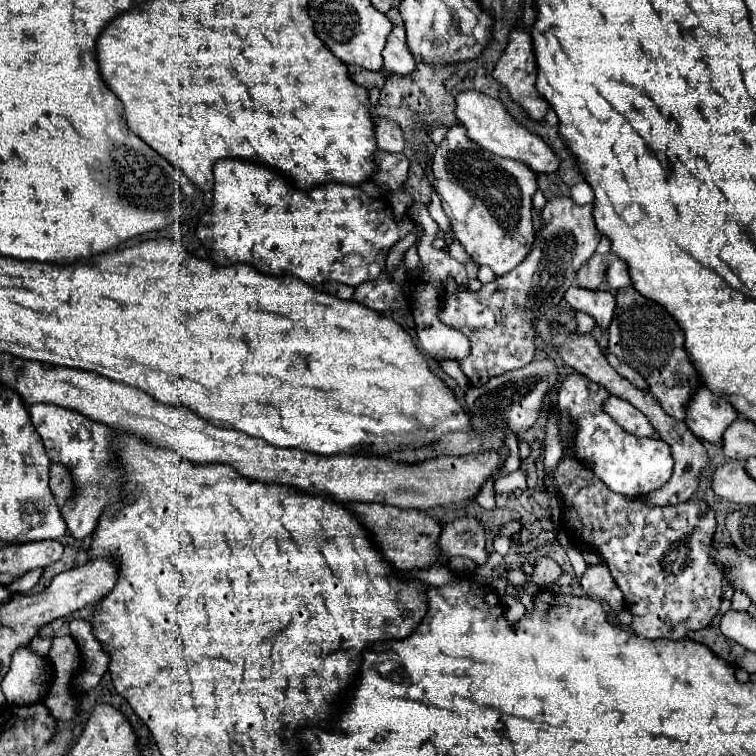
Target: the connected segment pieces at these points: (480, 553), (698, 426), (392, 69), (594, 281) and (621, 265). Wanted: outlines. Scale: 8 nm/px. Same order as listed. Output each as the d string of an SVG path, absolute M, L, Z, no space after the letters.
M461 517L453 523L447 523L441 531L441 537L437 539L437 549L441 549L447 559L463 555L477 565L483 565L489 559L485 549L485 529L477 519L471 517Z
M703 387L689 401L685 423L695 437L721 445L723 431L737 419L737 415L739 413L733 409L733 405Z
M395 25L393 31L389 33L387 45L383 49L383 59L385 59L383 69L399 77L409 77L409 73L413 73L413 69L417 67L415 57L407 49L403 25Z
M593 255L577 271L577 285L587 287L587 289L597 289L605 281L605 265L607 265L607 261L601 255Z
M613 253L607 255L609 261L609 269L607 269L607 283L611 289L621 289L621 287L629 287L631 285L631 277L629 277L629 269L625 265L625 261L619 261L619 257L613 257Z

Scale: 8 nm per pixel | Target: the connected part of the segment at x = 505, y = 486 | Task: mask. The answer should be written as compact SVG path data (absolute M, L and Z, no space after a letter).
M519 469L507 477L501 477L495 481L495 493L511 493L515 489L527 489L527 483L525 483L525 473Z

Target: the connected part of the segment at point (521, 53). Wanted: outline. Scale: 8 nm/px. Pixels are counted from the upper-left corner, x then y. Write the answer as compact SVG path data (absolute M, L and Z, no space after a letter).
M513 29L511 35L509 35L509 45L507 49L503 51L495 71L493 71L493 77L497 81L501 81L511 97L515 101L521 103L521 107L533 117L533 119L543 119L545 113L549 111L549 103L539 95L539 91L535 89L535 81L537 81L537 63L535 63L535 53L533 53L533 41L531 41L531 35L529 31L525 29Z

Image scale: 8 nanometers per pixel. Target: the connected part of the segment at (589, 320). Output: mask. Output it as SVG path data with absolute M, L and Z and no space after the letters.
M577 313L577 333L591 333L591 329L593 329L593 325L595 325L595 321L593 321L593 317L589 317L587 313Z

